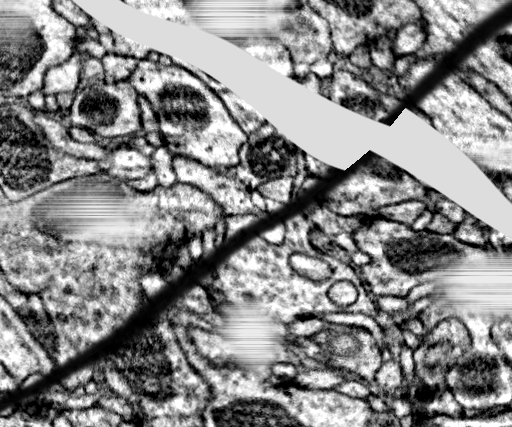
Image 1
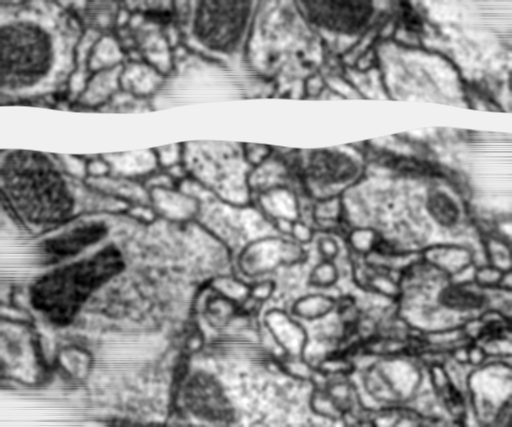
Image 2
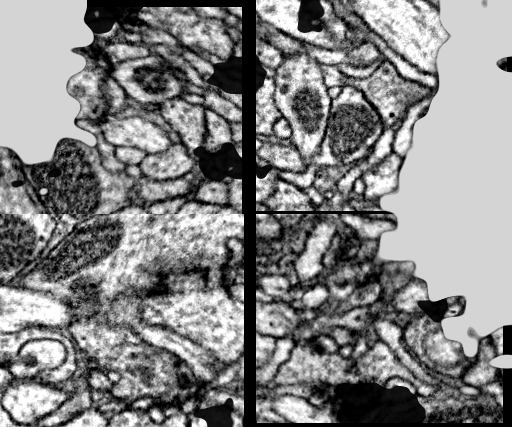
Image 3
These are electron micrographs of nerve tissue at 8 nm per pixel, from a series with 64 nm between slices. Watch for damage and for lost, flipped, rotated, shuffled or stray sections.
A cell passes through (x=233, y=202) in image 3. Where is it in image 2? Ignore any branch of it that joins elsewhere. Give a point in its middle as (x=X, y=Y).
(x=167, y=202)

